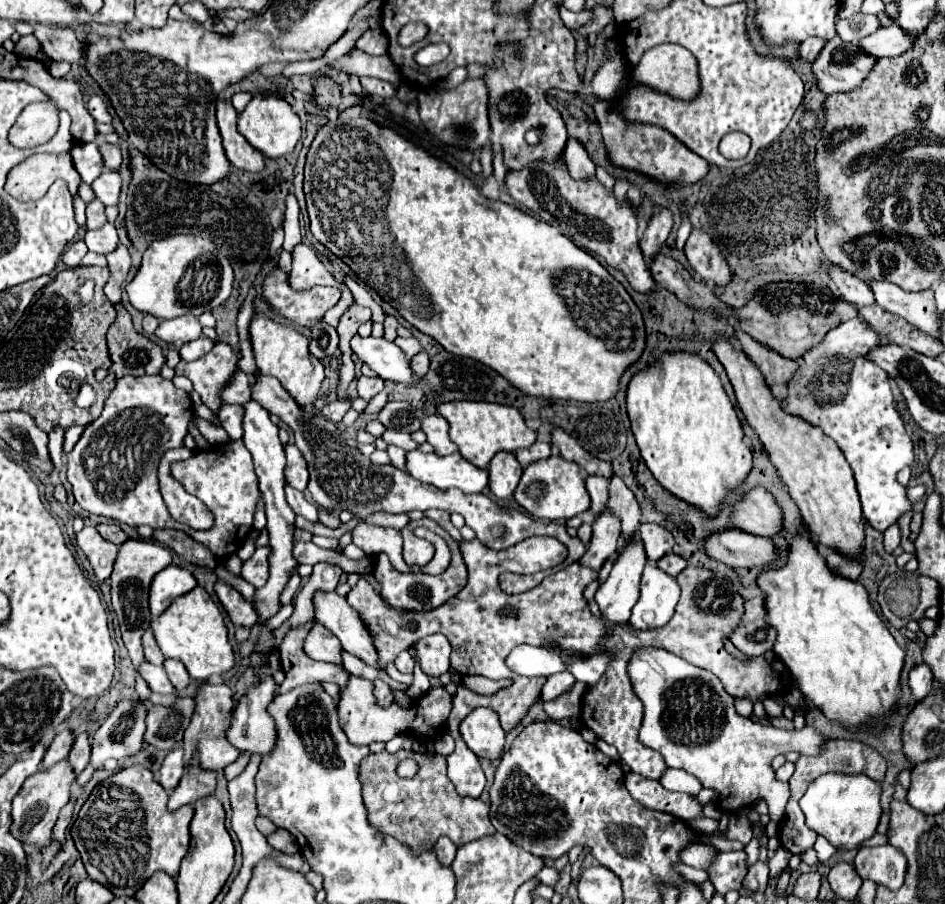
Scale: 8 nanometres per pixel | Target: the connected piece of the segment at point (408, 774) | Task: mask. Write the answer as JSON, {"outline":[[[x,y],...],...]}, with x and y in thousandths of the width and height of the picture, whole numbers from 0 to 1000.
{"outline":[[[425,840],[419,848],[419,855],[428,862],[436,862],[442,855],[442,844],[438,840]]]}

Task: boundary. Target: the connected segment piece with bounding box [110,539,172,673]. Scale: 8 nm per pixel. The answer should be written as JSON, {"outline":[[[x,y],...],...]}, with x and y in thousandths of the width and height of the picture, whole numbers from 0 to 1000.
{"outline":[[[135,596],[127,603],[125,616],[121,621],[121,632],[119,632],[119,671],[125,680],[125,689],[129,696],[129,707],[135,718],[135,725],[142,733],[142,740],[146,744],[148,736],[154,733],[154,727],[150,722],[148,705],[150,700],[159,694],[159,676],[157,676],[157,649],[161,638],[178,627],[182,621],[182,614],[176,605],[161,601],[161,598],[146,598],[146,596]]]}

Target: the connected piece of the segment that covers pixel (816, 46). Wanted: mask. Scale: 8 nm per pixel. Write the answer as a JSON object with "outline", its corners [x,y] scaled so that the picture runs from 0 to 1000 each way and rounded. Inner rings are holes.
{"outline":[[[857,41],[857,43],[853,43],[853,45],[849,48],[849,52],[847,52],[849,65],[853,65],[853,67],[863,67],[863,63],[868,61],[868,56],[870,56],[872,50],[874,50],[874,45],[868,43],[868,41]]]}

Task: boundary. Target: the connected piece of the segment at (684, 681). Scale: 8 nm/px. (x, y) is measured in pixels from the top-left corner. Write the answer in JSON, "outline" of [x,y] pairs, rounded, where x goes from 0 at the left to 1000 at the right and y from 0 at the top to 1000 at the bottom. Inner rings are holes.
{"outline":[[[679,716],[675,718],[665,736],[665,744],[669,751],[671,767],[681,778],[681,798],[677,806],[677,820],[692,831],[696,831],[707,848],[717,848],[743,864],[745,871],[758,873],[762,877],[762,893],[770,899],[779,899],[787,893],[794,893],[798,884],[808,884],[813,888],[816,908],[826,908],[830,904],[832,888],[836,882],[835,867],[821,862],[817,851],[817,840],[832,831],[844,833],[868,833],[870,815],[859,806],[851,804],[847,809],[828,809],[813,800],[802,800],[789,793],[783,793],[777,784],[777,773],[766,764],[764,756],[747,740],[734,738],[728,731],[694,716]]]}

